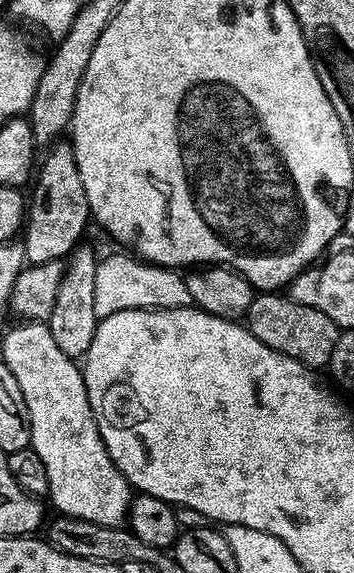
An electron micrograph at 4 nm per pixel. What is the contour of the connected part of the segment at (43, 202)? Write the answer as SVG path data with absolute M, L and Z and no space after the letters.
M60 142L54 143L52 147L48 149L48 151L50 150L50 152L46 154L45 161L43 161L44 156L43 159L40 161L39 167L36 169L35 172L35 183L32 185L32 188L34 187L33 196L31 192L31 199L28 201L27 204L27 215L25 217L25 224L23 227L23 245L25 248L25 259L30 265L42 264L43 262L51 262L52 260L64 261L66 257L68 257L69 253L72 252L78 244L82 243L84 236L81 235L83 235L85 232L85 223L90 223L91 220L91 217L89 215L89 203L87 202L87 198L85 197L85 191L83 190L83 178L79 178L79 166L75 162L73 145L69 142L65 142L65 144L59 143Z

